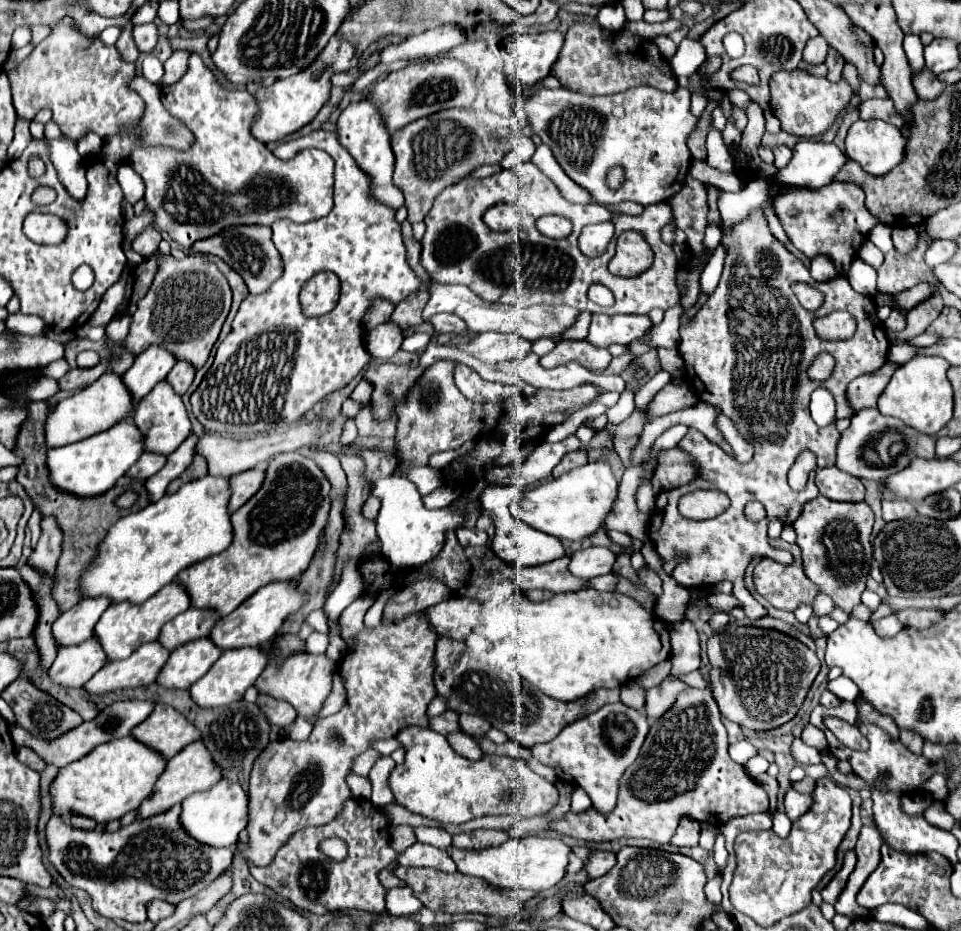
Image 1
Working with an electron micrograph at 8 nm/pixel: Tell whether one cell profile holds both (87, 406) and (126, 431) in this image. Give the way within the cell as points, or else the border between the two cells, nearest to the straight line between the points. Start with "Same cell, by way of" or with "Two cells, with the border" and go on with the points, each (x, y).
Two cells, with the border (49, 449), (79, 442), (84, 438), (89, 438), (94, 434), (108, 430), (108, 428), (115, 426), (118, 422), (131, 419)

